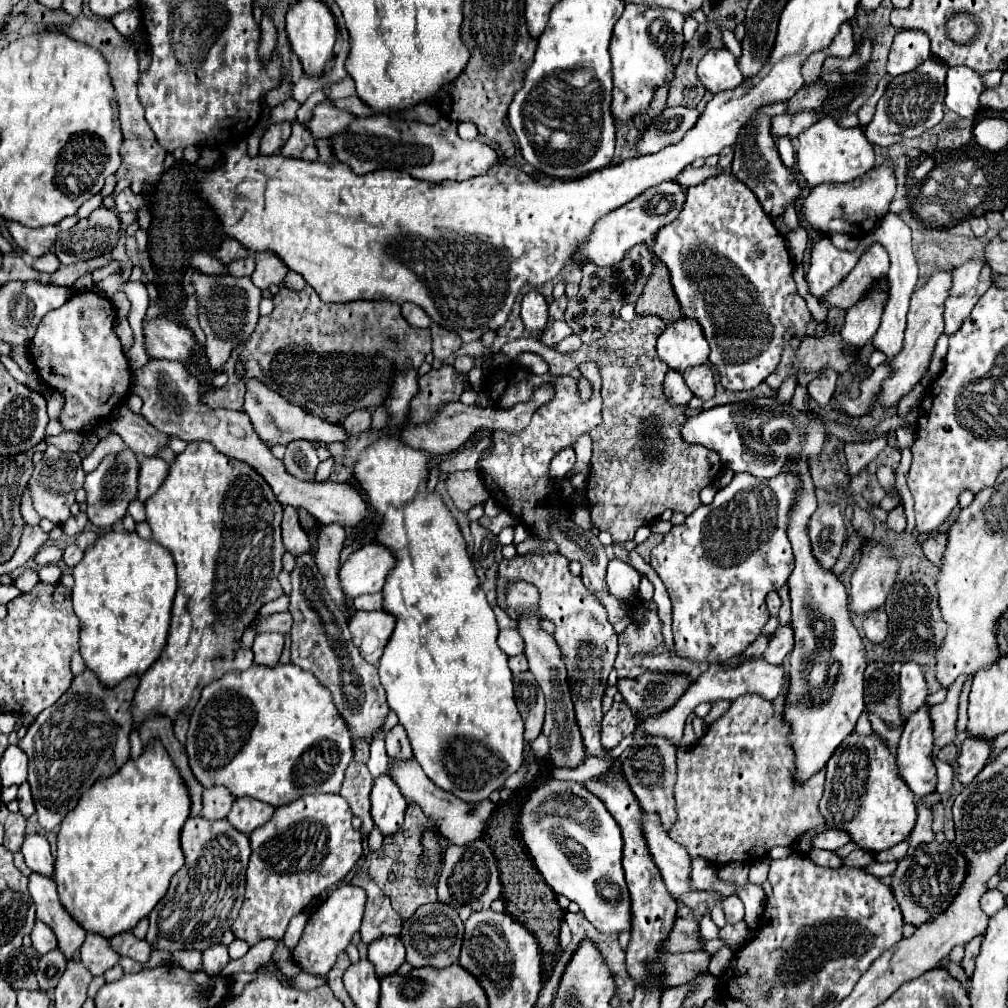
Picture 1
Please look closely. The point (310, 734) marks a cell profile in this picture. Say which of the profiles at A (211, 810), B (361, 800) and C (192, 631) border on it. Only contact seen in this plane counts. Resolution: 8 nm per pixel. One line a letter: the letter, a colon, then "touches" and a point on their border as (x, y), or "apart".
A: touches (222, 786)
B: touches (344, 775)
C: touches (217, 679)

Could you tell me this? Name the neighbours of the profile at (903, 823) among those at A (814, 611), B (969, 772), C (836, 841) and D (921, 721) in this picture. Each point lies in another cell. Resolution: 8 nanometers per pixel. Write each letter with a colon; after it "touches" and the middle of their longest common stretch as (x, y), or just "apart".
A: touches (835, 749)
B: apart
C: touches (841, 829)
D: touches (903, 778)

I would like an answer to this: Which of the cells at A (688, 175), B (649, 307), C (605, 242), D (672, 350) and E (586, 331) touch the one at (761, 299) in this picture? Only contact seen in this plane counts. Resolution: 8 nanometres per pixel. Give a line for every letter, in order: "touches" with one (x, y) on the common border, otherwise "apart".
A: touches (705, 180)
B: touches (671, 283)
C: touches (673, 220)
D: touches (703, 333)
E: touches (652, 251)

